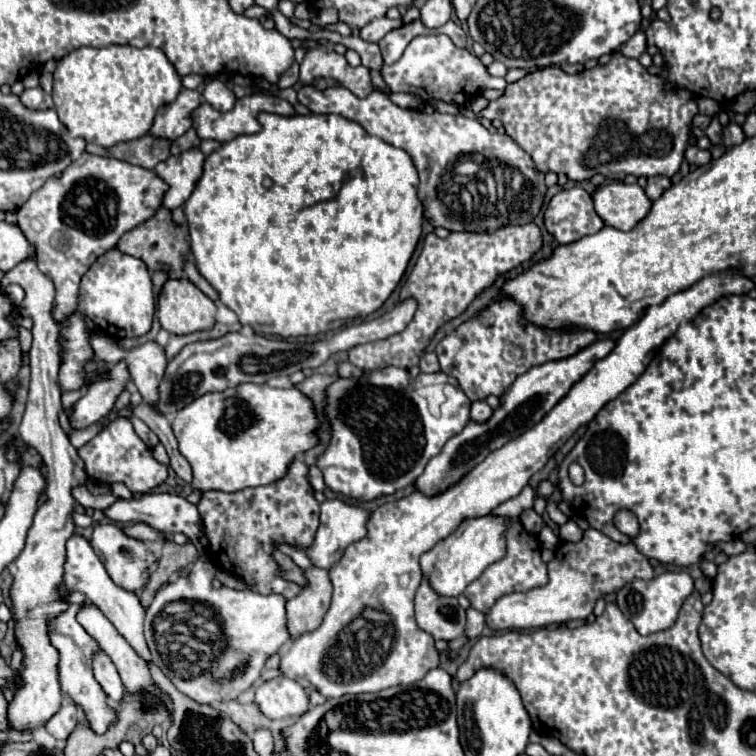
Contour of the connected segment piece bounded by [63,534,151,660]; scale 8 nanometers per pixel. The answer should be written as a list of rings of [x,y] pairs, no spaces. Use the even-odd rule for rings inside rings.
[[[73,534],[67,540],[67,560],[65,560],[65,574],[63,574],[63,588],[67,588],[69,592],[83,592],[87,596],[89,602],[93,602],[95,606],[99,606],[103,610],[103,614],[111,620],[111,624],[117,628],[117,632],[135,648],[135,652],[143,658],[143,660],[151,660],[149,648],[145,644],[143,638],[143,618],[145,618],[145,608],[141,606],[139,598],[133,592],[127,592],[125,588],[117,586],[105,566],[101,564],[99,556],[95,554],[95,550],[91,548],[89,540],[81,534]]]

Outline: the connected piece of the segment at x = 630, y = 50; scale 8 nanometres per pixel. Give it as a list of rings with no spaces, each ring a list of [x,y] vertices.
[[[643,31],[635,32],[635,36],[631,36],[631,40],[627,40],[627,44],[623,44],[623,48],[619,48],[617,52],[627,56],[627,58],[639,58],[643,52],[647,50],[647,38]]]

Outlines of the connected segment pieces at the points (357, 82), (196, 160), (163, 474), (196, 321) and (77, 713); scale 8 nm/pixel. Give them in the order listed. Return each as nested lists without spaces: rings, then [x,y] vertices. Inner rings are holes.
[[[309,48],[305,52],[299,74],[301,84],[315,84],[319,78],[327,82],[337,82],[339,86],[351,90],[355,96],[365,98],[375,88],[371,84],[369,70],[365,66],[351,66],[345,56],[337,52],[323,52],[319,48]]]
[[[193,148],[179,156],[169,156],[163,164],[157,164],[153,168],[153,172],[169,186],[169,190],[163,196],[161,204],[163,208],[173,210],[191,196],[203,172],[203,162],[205,162],[203,152],[199,148]]]
[[[115,418],[111,420],[105,430],[101,430],[91,442],[87,442],[83,448],[79,448],[79,456],[85,462],[87,474],[95,482],[103,484],[115,484],[115,482],[125,482],[127,488],[135,494],[145,494],[151,488],[159,486],[167,478],[167,466],[159,464],[151,448],[135,434],[133,424],[129,418]]]
[[[167,280],[159,294],[159,322],[169,334],[191,334],[215,326],[217,306],[189,280]]]
[[[63,700],[59,712],[55,716],[51,716],[51,720],[47,720],[45,728],[55,736],[55,738],[67,738],[75,724],[81,720],[81,710],[75,708],[75,704],[71,704],[71,700]]]

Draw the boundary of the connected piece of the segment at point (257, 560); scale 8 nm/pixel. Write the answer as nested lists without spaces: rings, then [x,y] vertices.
[[[295,458],[289,464],[287,474],[267,486],[243,488],[239,492],[201,492],[197,508],[209,538],[209,558],[239,574],[255,592],[277,592],[285,598],[293,598],[301,590],[297,584],[279,578],[279,566],[275,564],[271,552],[275,550],[277,542],[299,544],[305,548],[315,538],[319,526],[319,502],[313,498],[313,490],[307,482],[307,470],[309,466]]]

